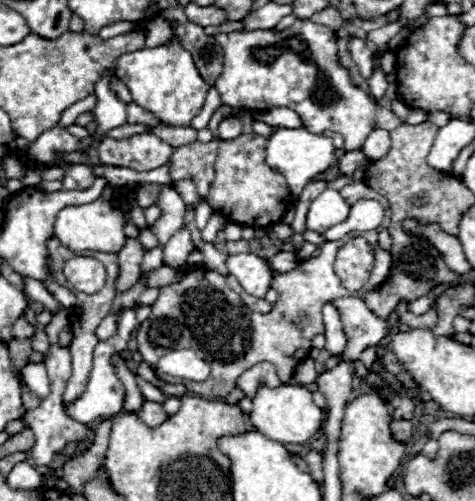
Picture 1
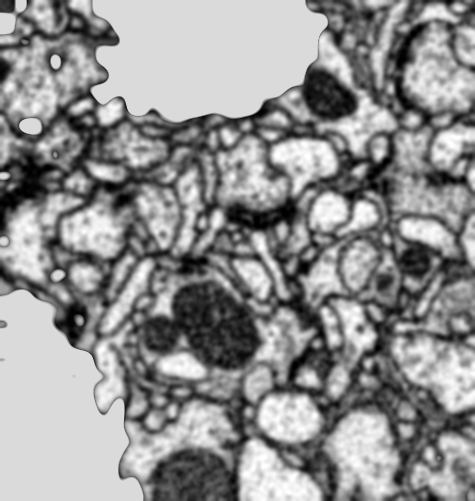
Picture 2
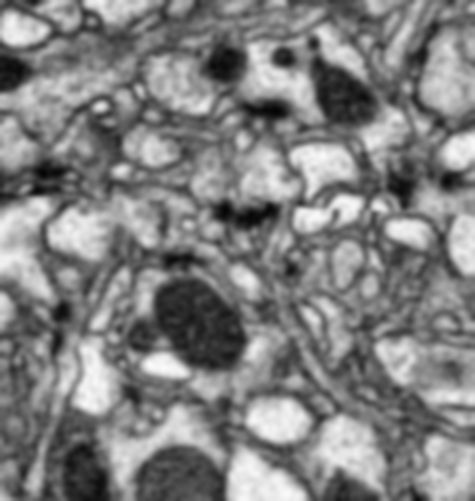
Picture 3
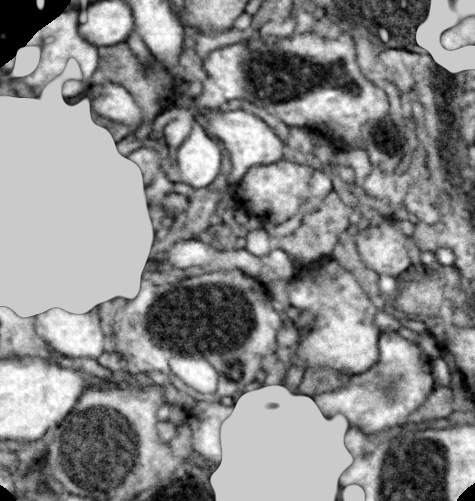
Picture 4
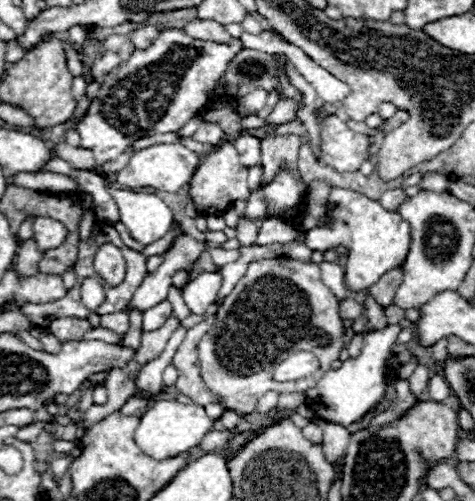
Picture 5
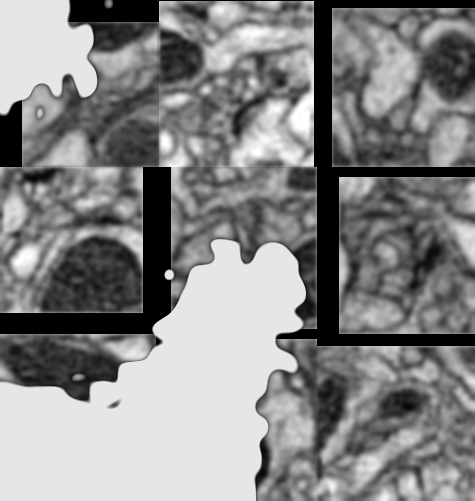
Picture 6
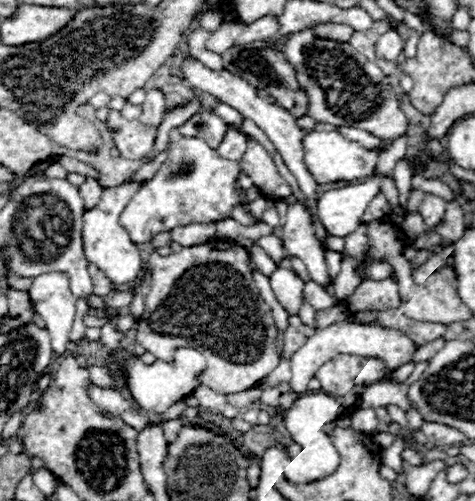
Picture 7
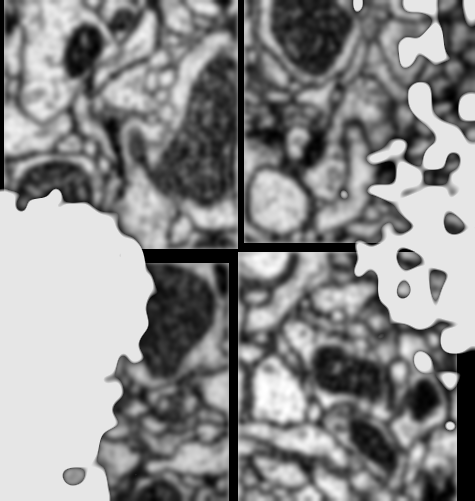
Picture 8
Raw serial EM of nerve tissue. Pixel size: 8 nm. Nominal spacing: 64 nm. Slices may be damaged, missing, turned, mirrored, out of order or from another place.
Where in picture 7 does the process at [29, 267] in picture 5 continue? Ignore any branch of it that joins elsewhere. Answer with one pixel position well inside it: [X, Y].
[452, 229]

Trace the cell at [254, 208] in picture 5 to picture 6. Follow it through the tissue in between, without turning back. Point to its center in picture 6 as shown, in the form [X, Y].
[80, 183]

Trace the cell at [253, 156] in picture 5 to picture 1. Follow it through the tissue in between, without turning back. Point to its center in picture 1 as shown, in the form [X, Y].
[230, 127]

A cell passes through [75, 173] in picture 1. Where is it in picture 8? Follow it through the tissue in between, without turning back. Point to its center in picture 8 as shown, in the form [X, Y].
[73, 144]

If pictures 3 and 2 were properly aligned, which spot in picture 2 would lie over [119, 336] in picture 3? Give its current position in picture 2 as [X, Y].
[134, 337]

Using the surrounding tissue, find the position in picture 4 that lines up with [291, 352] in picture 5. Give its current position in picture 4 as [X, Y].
[203, 360]

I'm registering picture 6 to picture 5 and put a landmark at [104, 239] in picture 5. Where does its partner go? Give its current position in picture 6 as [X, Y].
[441, 264]

